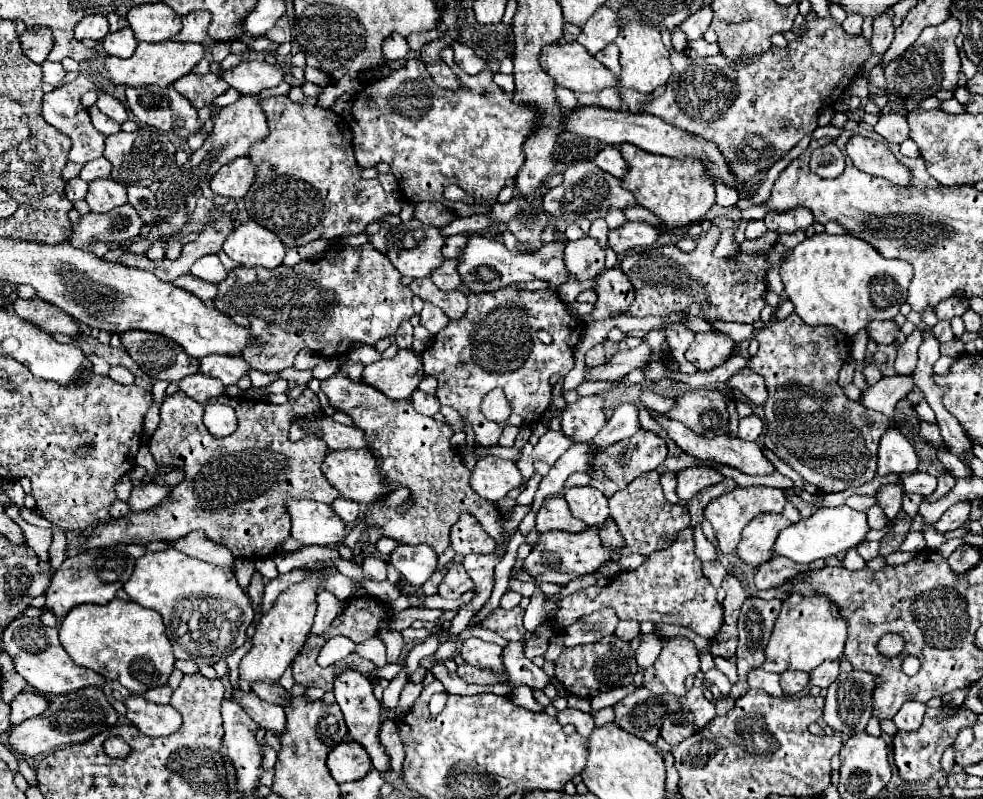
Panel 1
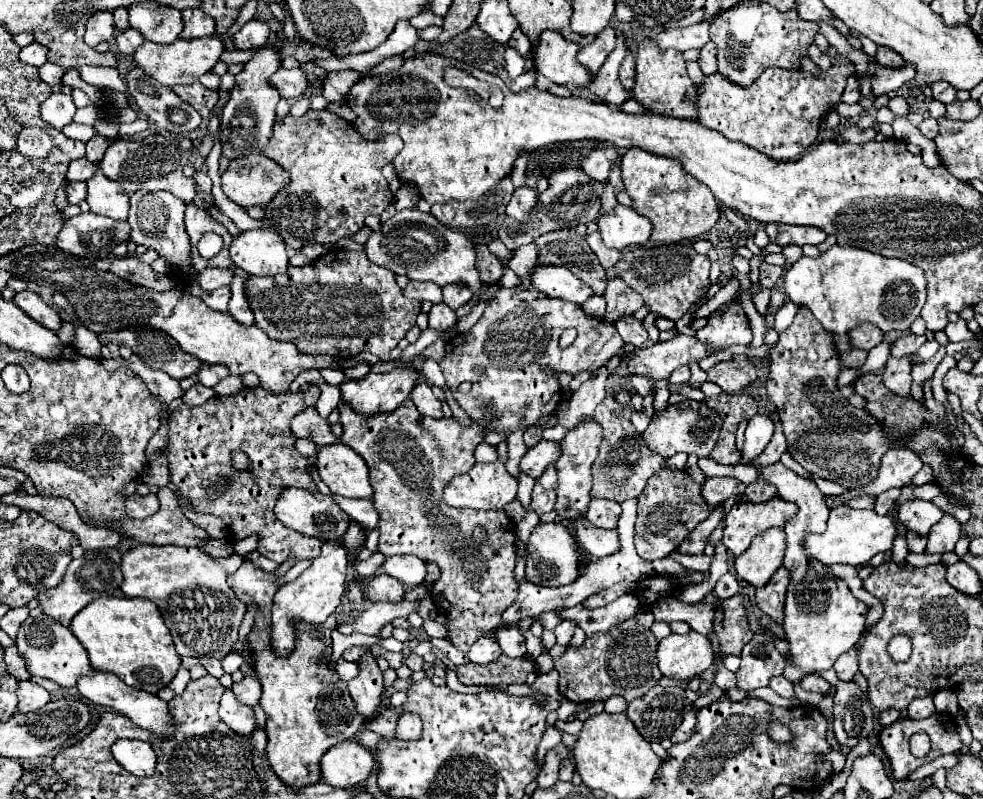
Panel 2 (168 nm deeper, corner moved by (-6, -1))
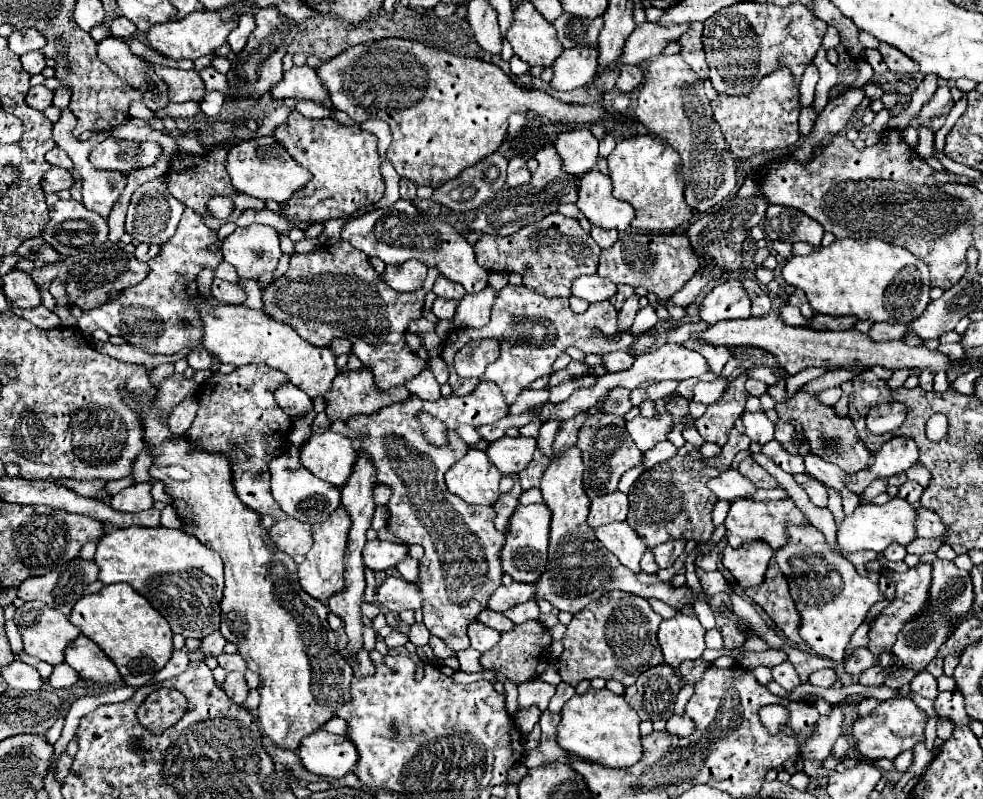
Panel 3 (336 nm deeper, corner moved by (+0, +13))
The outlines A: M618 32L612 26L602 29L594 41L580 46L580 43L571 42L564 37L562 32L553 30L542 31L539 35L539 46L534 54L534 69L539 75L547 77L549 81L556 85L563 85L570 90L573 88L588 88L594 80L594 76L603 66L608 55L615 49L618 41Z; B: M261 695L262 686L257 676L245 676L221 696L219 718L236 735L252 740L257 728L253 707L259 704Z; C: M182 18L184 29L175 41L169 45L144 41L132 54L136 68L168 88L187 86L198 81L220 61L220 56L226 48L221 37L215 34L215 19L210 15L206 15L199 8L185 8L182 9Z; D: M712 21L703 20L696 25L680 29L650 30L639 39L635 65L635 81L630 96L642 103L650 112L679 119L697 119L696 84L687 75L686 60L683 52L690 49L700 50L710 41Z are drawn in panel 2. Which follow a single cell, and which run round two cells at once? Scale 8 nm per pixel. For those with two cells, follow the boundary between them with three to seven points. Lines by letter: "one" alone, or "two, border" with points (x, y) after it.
A: two, border (582, 46), (578, 50), (576, 58), (593, 76)
B: two, border (231, 689), (234, 696), (240, 702), (252, 708)
C: two, border (214, 34), (195, 38), (179, 38)
D: two, border (645, 34), (661, 49), (671, 47), (682, 52)

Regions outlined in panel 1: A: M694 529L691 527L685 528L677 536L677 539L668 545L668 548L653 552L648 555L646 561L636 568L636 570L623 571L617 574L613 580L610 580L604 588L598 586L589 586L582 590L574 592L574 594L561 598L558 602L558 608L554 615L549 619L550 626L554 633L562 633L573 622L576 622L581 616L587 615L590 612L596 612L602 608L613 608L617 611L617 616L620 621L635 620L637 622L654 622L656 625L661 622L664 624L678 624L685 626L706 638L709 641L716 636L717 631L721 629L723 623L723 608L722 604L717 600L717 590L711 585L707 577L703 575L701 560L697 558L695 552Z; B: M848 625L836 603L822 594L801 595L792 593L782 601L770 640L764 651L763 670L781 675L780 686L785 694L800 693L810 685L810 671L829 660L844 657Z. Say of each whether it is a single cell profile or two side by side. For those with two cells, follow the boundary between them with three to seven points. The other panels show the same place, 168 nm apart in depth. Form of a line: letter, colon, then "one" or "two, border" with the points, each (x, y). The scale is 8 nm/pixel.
A: one
B: two, border (809, 673), (807, 671), (786, 669), (779, 674)

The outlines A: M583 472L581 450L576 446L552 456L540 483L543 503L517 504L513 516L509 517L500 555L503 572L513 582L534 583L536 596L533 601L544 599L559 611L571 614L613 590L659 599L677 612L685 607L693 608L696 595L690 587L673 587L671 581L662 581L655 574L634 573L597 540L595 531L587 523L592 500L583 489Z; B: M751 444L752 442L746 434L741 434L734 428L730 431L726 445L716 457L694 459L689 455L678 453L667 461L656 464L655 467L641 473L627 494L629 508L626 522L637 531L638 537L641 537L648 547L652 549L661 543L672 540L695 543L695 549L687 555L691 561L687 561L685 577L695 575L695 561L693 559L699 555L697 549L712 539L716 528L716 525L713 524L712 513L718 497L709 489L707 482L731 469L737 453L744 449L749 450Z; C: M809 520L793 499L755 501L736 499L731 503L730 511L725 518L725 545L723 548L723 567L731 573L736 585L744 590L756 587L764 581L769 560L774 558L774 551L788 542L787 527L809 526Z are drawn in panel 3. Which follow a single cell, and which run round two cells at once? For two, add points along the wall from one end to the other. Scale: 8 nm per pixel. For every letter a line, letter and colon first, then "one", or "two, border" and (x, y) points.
A: two, border (542, 503), (550, 512), (547, 555), (544, 569), (533, 582)
B: one
C: two, border (725, 543), (736, 548), (759, 539), (774, 550)

